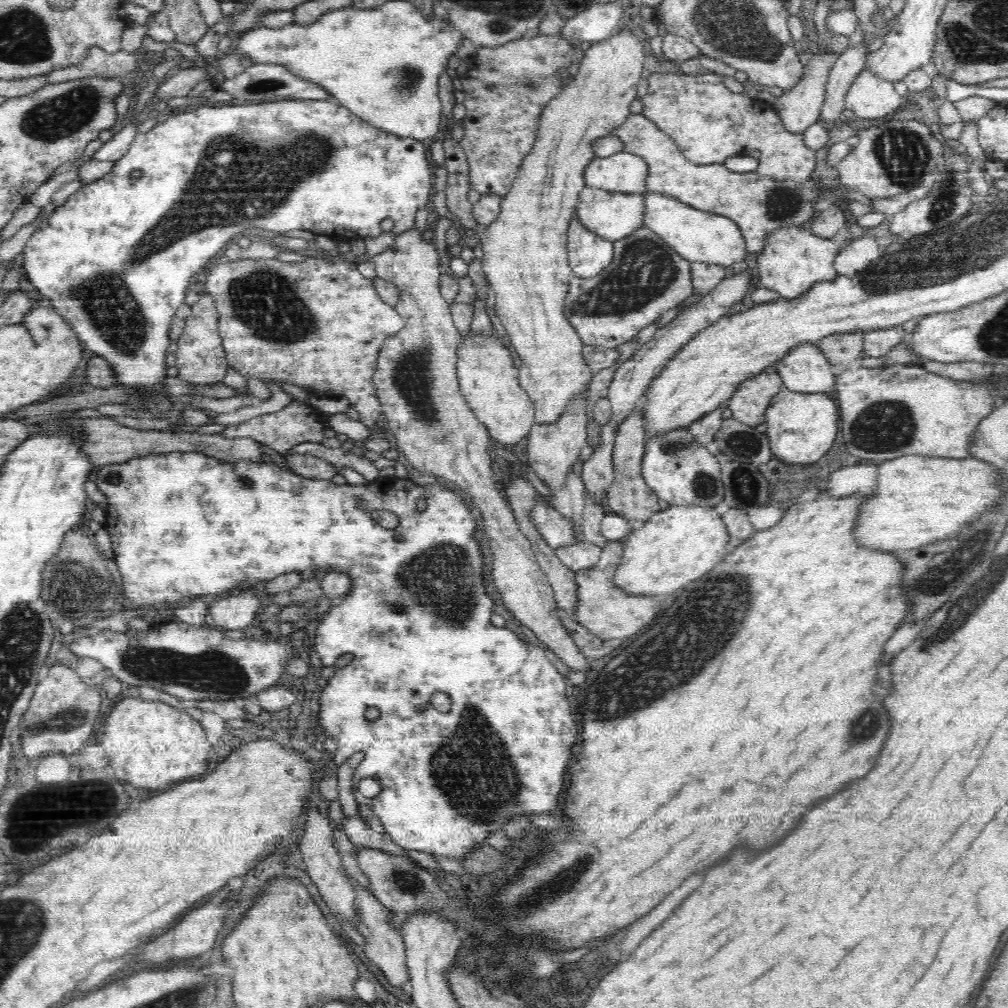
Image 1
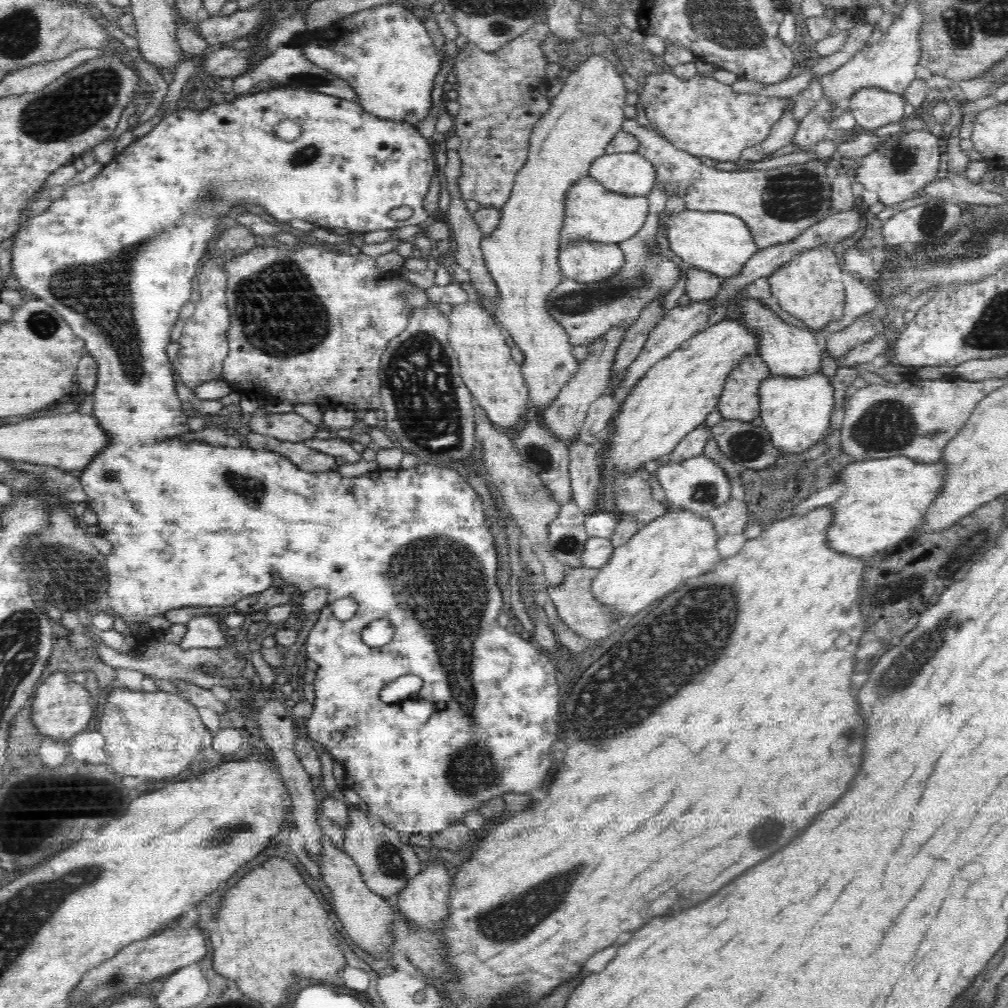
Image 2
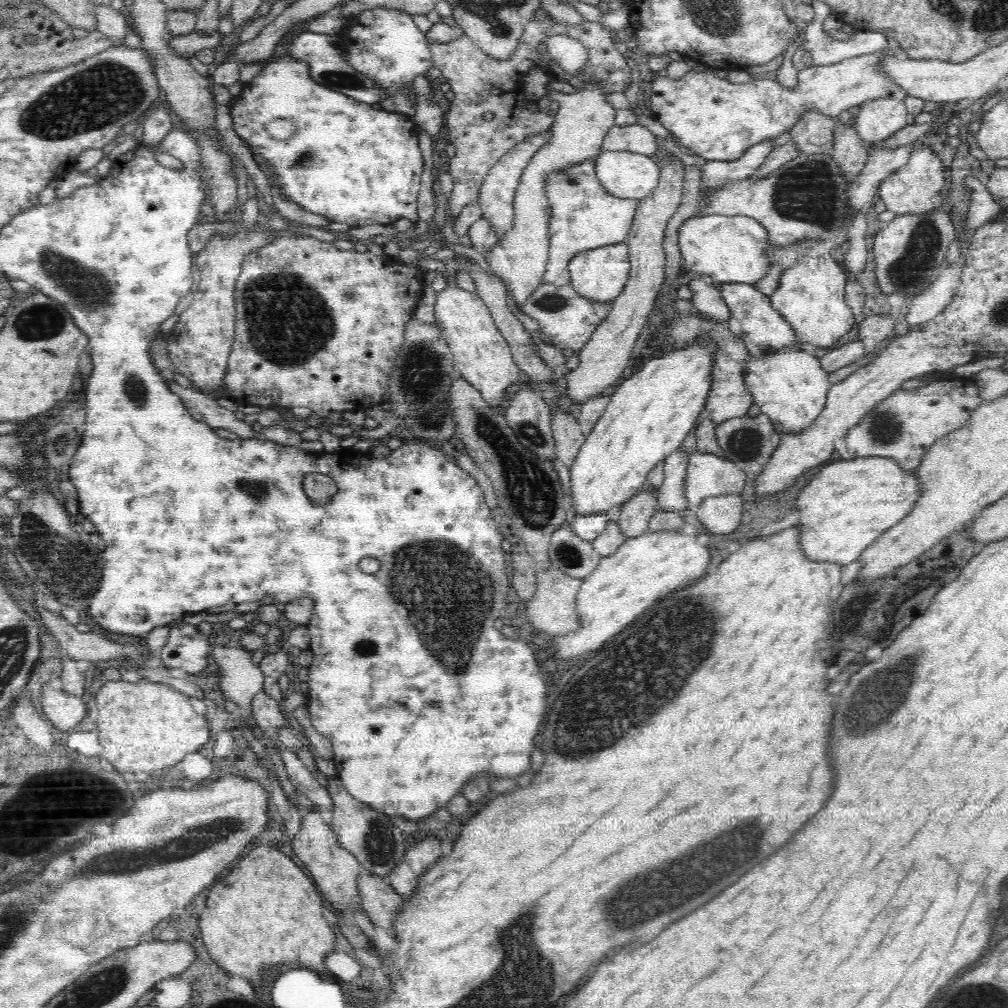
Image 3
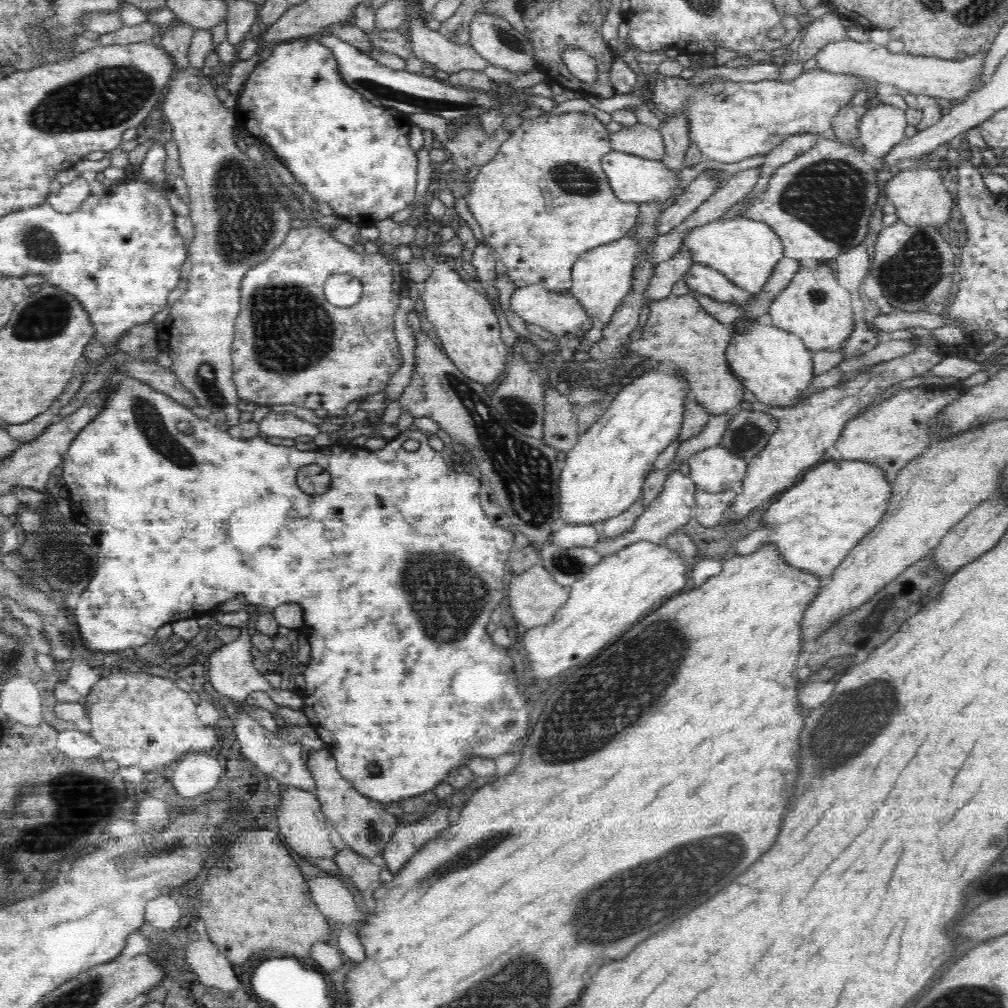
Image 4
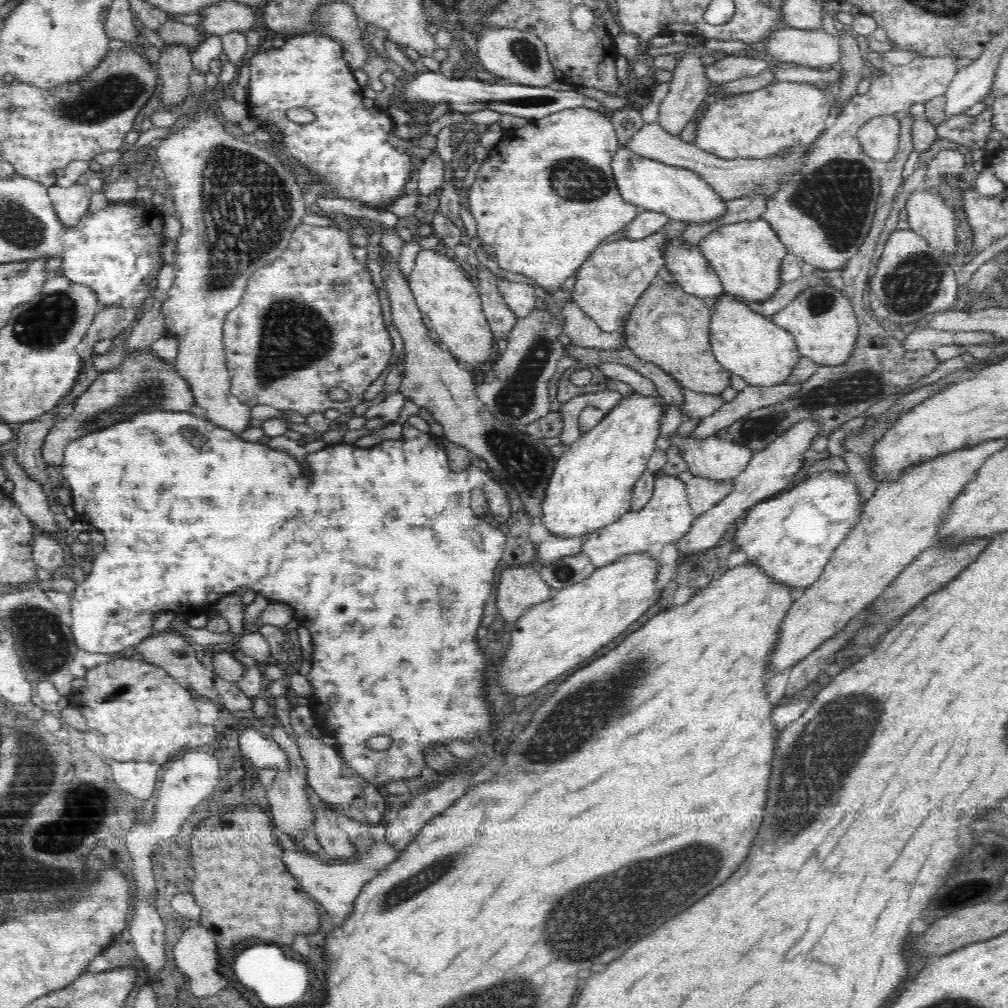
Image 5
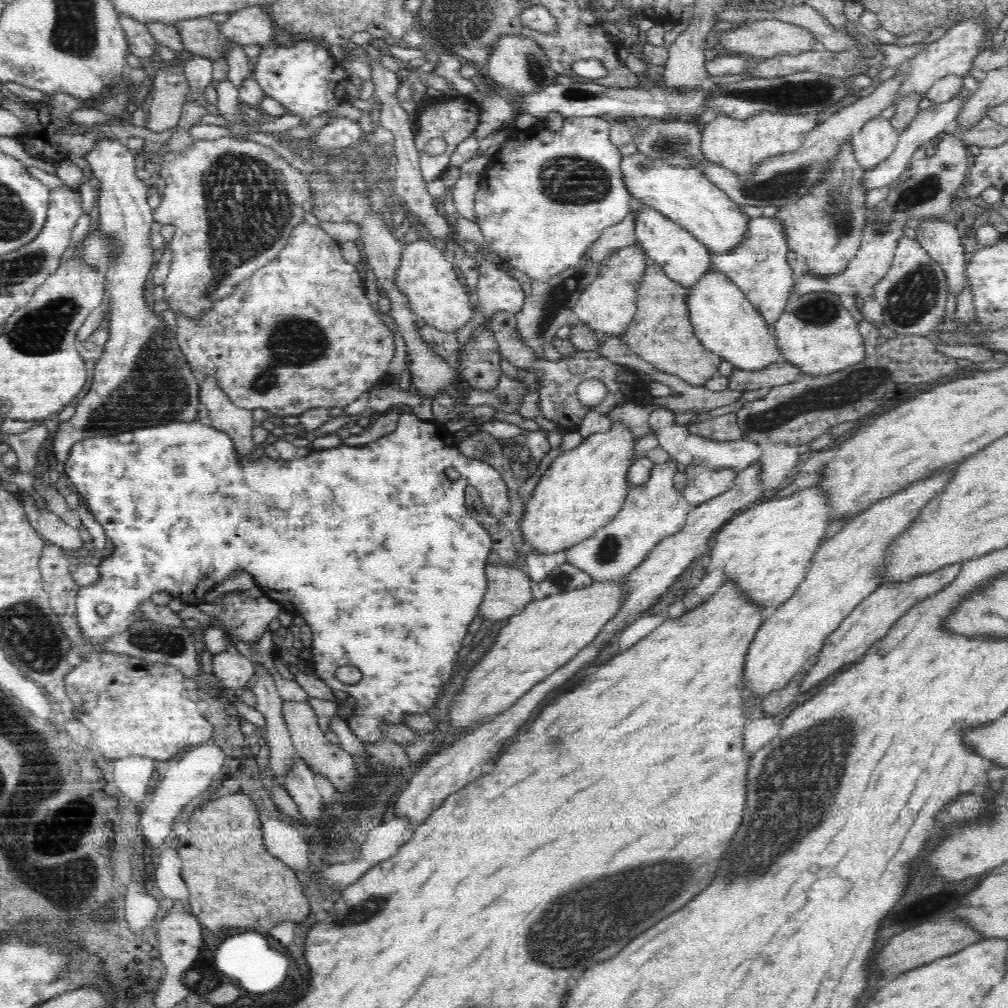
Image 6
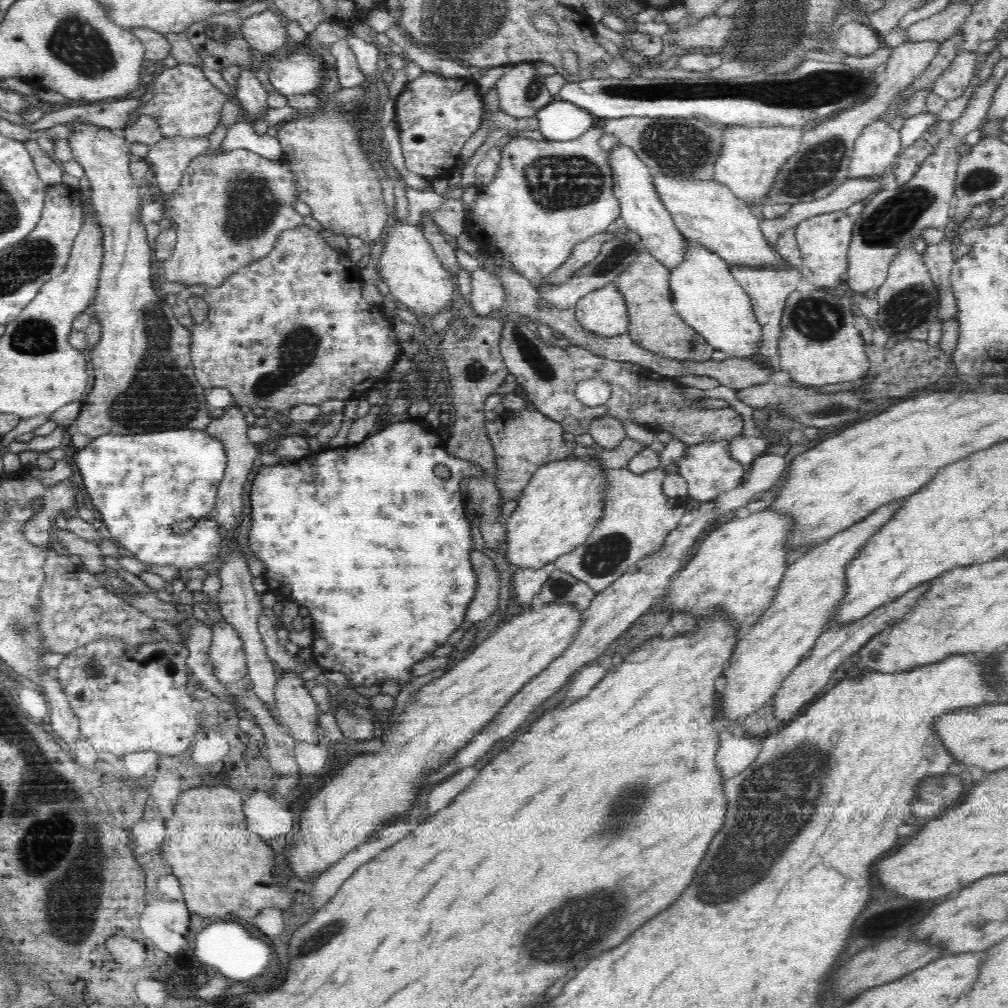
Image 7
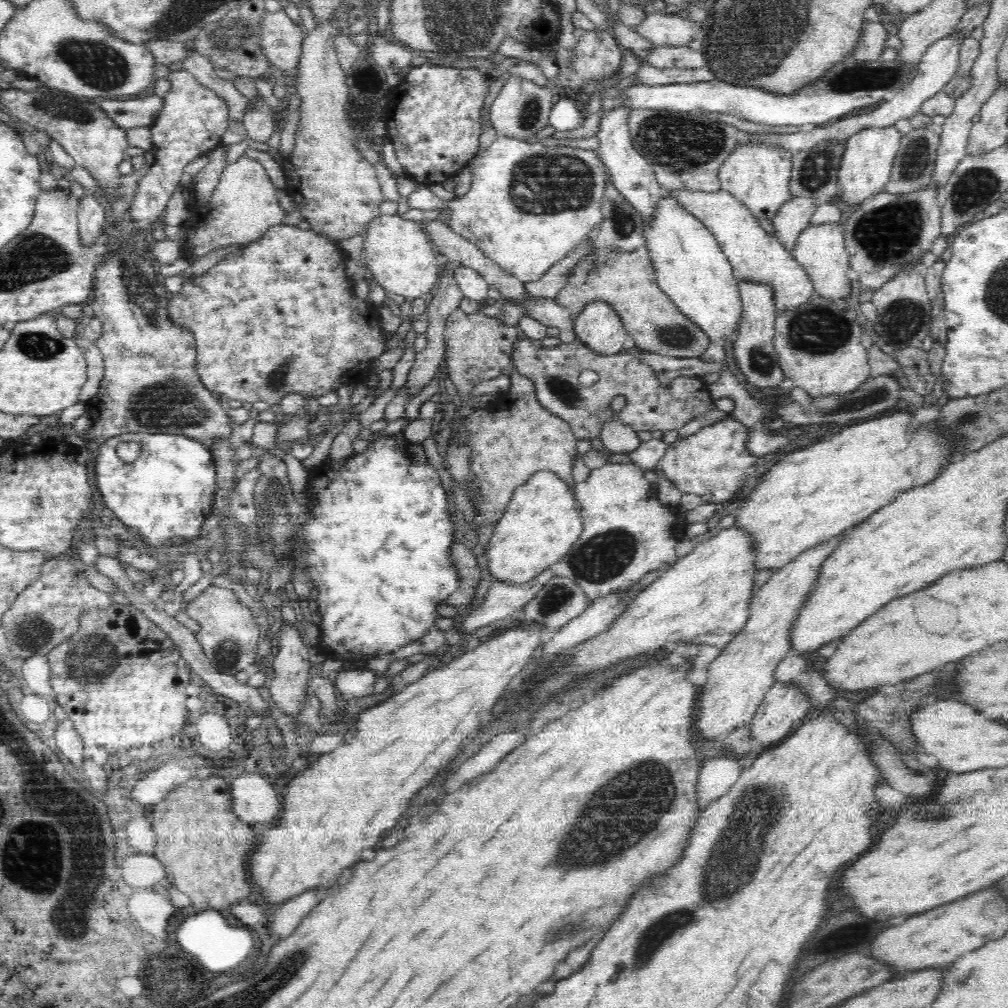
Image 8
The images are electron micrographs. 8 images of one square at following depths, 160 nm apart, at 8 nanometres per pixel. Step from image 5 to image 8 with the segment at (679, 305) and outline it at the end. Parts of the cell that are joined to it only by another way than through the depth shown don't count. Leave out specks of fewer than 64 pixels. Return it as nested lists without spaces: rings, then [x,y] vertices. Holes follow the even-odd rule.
[[[594,234],[586,236],[586,243],[592,245],[592,252],[571,268],[565,286],[554,298],[556,303],[568,307],[575,318],[588,304],[604,301],[612,305],[613,312],[621,318],[629,342],[636,348],[674,358],[701,357],[711,344],[710,338],[659,287],[647,246],[638,247],[634,251],[612,250],[604,262],[595,262],[599,258]]]

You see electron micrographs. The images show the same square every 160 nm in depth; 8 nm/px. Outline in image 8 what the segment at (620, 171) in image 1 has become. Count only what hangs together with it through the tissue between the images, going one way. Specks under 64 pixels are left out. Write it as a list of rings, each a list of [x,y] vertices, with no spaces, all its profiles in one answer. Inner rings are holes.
[[[724,190],[718,192],[664,192],[676,198],[693,216],[699,218],[708,230],[712,231],[723,254],[732,265],[733,277],[736,282],[748,281],[767,286],[773,294],[773,306],[776,312],[798,308],[816,296],[811,278],[800,266],[792,254],[786,251],[784,245],[774,235],[770,235],[760,227],[759,220],[730,193]]]

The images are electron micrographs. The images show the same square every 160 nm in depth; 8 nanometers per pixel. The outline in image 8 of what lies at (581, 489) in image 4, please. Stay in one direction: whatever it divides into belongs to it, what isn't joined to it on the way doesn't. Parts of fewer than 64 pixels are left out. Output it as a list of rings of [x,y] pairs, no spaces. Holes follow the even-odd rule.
[[[534,473],[514,491],[504,514],[497,519],[496,532],[488,545],[488,570],[504,585],[531,581],[558,562],[581,534],[576,495],[569,492],[556,473]]]

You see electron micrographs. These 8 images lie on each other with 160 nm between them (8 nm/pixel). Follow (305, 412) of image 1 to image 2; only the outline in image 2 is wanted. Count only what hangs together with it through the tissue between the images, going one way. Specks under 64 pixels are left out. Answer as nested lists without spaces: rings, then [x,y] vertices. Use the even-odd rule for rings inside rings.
[[[294,411],[248,416],[251,432],[282,441],[303,443],[316,436],[317,427]]]

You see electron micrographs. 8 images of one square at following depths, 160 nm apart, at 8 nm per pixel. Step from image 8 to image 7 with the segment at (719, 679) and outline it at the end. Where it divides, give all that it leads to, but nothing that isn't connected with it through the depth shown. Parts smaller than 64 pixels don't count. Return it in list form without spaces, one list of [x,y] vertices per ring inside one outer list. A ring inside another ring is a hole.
[[[900,499],[889,502],[882,508],[876,509],[874,513],[869,514],[866,518],[863,518],[862,521],[858,521],[855,525],[827,538],[822,544],[812,546],[806,554],[795,560],[793,564],[784,570],[784,575],[781,576],[776,594],[774,594],[768,610],[754,624],[751,631],[737,642],[737,646],[734,647],[730,658],[730,664],[726,668],[728,686],[722,692],[722,712],[730,720],[736,720],[736,718],[742,718],[742,716],[750,716],[759,708],[762,708],[768,700],[772,700],[776,690],[780,688],[781,682],[813,650],[817,638],[822,632],[826,631],[833,606],[838,605],[839,607],[839,600],[842,598],[840,586],[844,586],[843,568],[845,564],[857,554],[857,551],[864,546],[874,531],[880,530],[888,522],[902,501]]]

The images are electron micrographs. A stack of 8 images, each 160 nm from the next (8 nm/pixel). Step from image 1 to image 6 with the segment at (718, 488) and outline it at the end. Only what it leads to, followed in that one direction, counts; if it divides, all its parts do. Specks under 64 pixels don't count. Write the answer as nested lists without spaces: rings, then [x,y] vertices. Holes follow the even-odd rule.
[[[657,408],[649,416],[649,428],[655,432],[659,445],[669,452],[671,458],[675,458],[680,464],[686,466],[690,464],[707,465],[708,467],[731,467],[736,471],[746,469],[752,463],[760,460],[762,449],[759,443],[748,439],[738,439],[735,441],[716,442],[705,440],[704,437],[698,437],[685,428],[685,425],[674,423],[675,412],[670,409]]]

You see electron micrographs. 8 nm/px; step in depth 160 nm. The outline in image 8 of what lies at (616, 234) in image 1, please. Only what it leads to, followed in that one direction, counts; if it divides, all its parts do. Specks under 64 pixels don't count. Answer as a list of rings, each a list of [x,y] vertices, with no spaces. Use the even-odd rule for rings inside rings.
[[[500,136],[482,155],[476,158],[476,162],[472,167],[473,177],[470,190],[466,192],[466,195],[458,198],[451,198],[445,196],[435,187],[421,185],[416,192],[410,194],[408,197],[408,204],[411,208],[418,208],[420,210],[438,210],[444,211],[444,213],[450,213],[450,222],[448,225],[452,231],[464,237],[472,245],[475,245],[477,249],[481,251],[490,261],[500,268],[501,272],[509,274],[509,276],[516,277],[516,280],[529,283],[538,280],[544,273],[548,272],[552,266],[568,256],[568,252],[586,242],[586,236],[590,233],[593,234],[594,226],[598,222],[604,220],[600,210],[600,198],[605,194],[606,188],[606,175],[604,166],[601,166],[600,156],[598,150],[593,152],[592,150],[581,150],[580,148],[571,148],[570,146],[542,146],[537,141],[517,141],[514,138],[508,138]]]

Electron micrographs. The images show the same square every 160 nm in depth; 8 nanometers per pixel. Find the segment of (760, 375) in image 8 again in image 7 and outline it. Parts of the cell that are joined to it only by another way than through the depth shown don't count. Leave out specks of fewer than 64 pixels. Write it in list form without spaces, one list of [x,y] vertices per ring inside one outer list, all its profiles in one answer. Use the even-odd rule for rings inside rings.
[[[732,265],[732,276],[738,281],[738,284],[744,289],[744,292],[750,297],[752,303],[753,316],[756,317],[757,324],[760,325],[762,334],[762,348],[760,356],[770,358],[779,352],[779,342],[781,334],[781,318],[784,312],[784,306],[788,296],[797,289],[798,282],[803,278],[801,269],[776,270],[774,268],[749,268]]]

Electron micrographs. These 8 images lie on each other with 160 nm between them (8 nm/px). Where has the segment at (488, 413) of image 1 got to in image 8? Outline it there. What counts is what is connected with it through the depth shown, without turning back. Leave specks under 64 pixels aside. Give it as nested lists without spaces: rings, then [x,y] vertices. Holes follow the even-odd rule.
[[[377,215],[363,227],[364,246],[362,260],[377,284],[388,292],[404,296],[407,300],[424,298],[429,301],[439,282],[441,260],[422,225],[401,215]]]

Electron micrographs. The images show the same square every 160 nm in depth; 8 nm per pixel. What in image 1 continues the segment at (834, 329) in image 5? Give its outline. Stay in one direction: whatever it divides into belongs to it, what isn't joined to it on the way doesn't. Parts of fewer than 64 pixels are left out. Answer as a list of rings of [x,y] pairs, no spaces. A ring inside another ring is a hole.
[[[807,226],[780,229],[768,236],[767,246],[756,258],[759,285],[776,291],[781,298],[790,301],[808,292],[811,286],[820,281],[834,281],[839,273],[834,267],[839,248],[831,239],[812,234]]]

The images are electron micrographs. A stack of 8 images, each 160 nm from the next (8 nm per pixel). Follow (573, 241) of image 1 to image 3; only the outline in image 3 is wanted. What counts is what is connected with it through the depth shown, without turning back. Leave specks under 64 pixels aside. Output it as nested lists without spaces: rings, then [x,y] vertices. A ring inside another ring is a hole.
[[[626,243],[607,245],[584,253],[576,254],[567,264],[571,282],[576,292],[597,304],[608,304],[619,296],[628,282],[631,269],[629,247]]]

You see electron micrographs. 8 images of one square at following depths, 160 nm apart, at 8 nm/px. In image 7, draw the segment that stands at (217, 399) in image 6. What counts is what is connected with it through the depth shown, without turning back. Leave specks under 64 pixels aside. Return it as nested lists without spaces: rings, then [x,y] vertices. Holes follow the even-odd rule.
[[[227,406],[223,408],[224,413],[215,419],[207,426],[205,430],[213,440],[220,441],[221,446],[224,448],[226,467],[224,472],[224,478],[218,486],[216,504],[214,504],[211,514],[211,518],[214,518],[216,524],[223,528],[223,532],[226,532],[225,537],[228,540],[234,540],[233,528],[242,520],[242,496],[244,496],[244,482],[248,480],[248,474],[252,472],[252,466],[254,466],[254,460],[258,456],[259,450],[247,435],[248,425],[251,420],[246,420],[244,412],[241,407]]]

